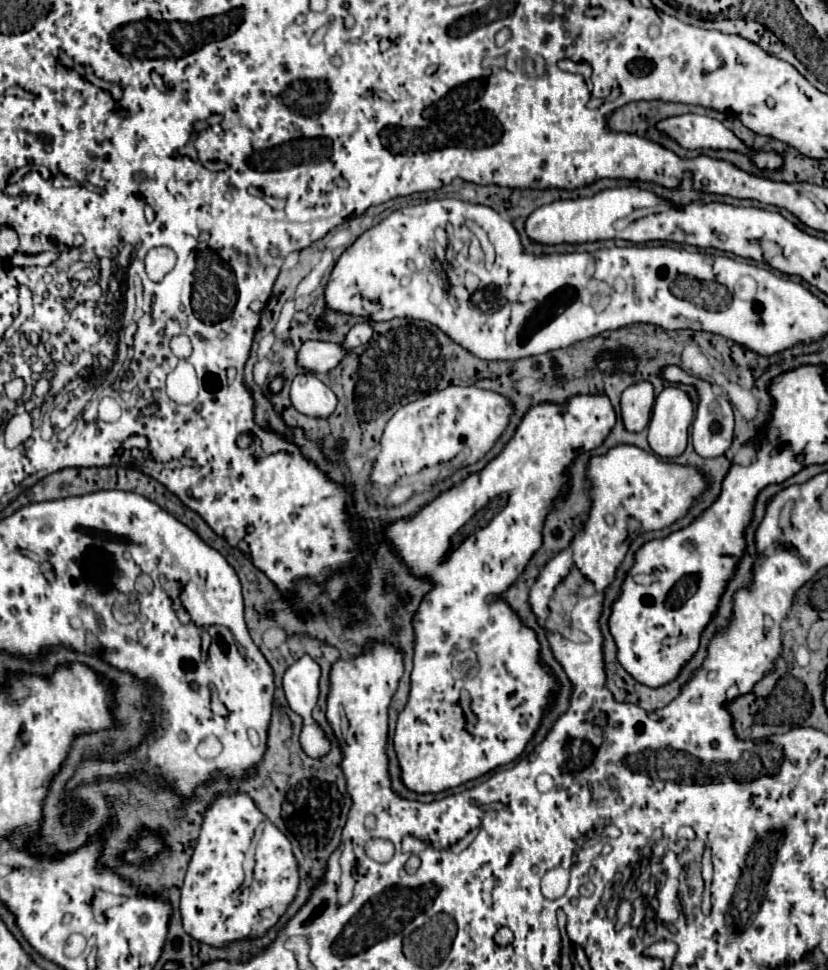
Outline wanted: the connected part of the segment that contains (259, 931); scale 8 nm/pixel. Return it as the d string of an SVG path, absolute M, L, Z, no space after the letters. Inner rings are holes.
M219 793L203 815L197 847L181 889L181 917L185 931L197 941L213 947L221 947L241 937L259 937L279 921L295 899L297 887L299 871L289 839L259 811L247 793ZM257 829L261 829L261 837L255 845L253 875L249 883L245 883L243 859Z

